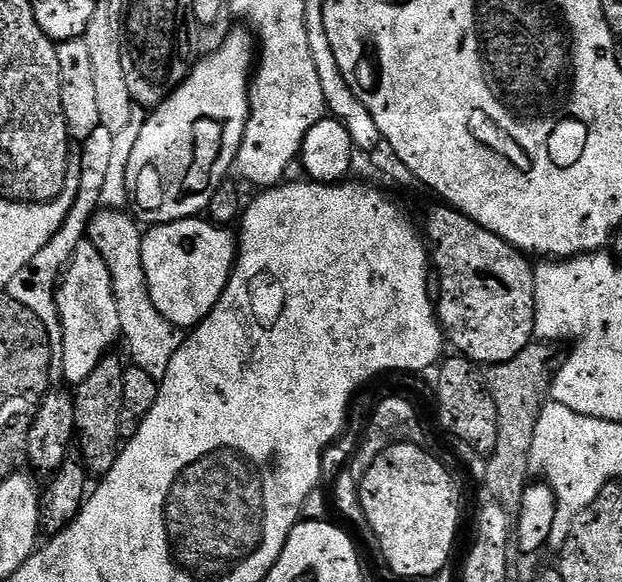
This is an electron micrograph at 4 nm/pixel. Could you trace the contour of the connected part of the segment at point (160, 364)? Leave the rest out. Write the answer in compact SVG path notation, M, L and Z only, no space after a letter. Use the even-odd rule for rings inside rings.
M99 210L87 231L87 240L93 243L93 246L103 256L108 264L109 274L112 275L113 297L116 299L117 310L119 312L122 337L127 341L135 368L146 371L153 378L161 379L167 374L168 364L176 351L182 346L184 340L183 330L177 325L164 319L160 311L156 310L152 303L150 293L147 287L147 276L144 275L143 265L143 232L137 220L127 212L121 210Z

